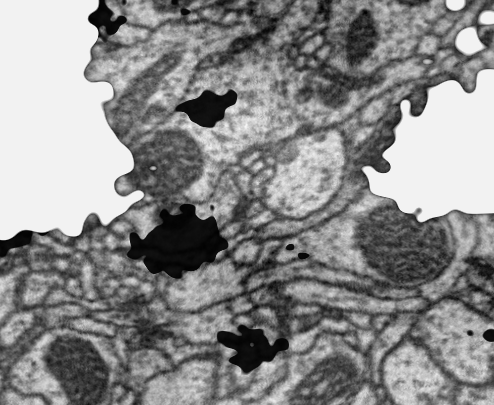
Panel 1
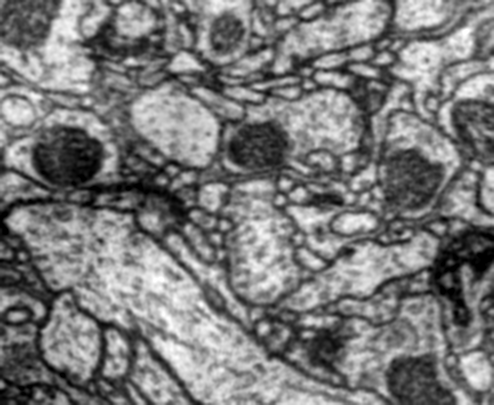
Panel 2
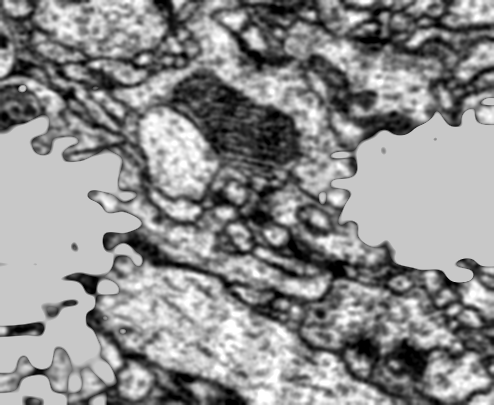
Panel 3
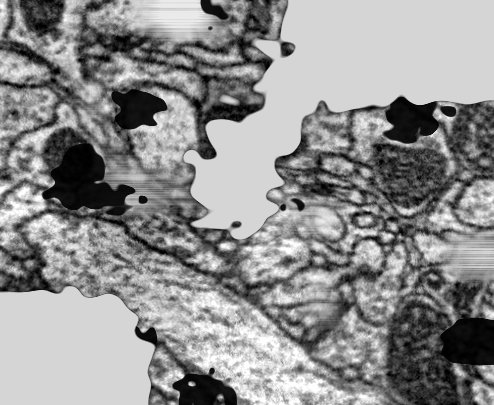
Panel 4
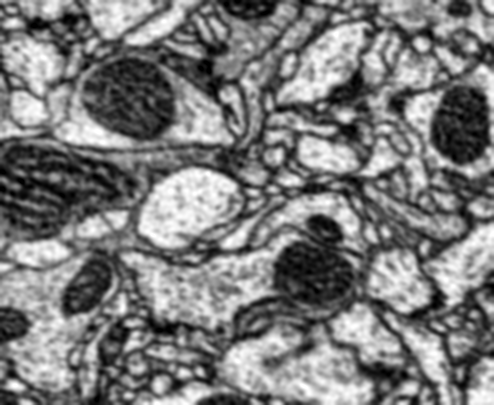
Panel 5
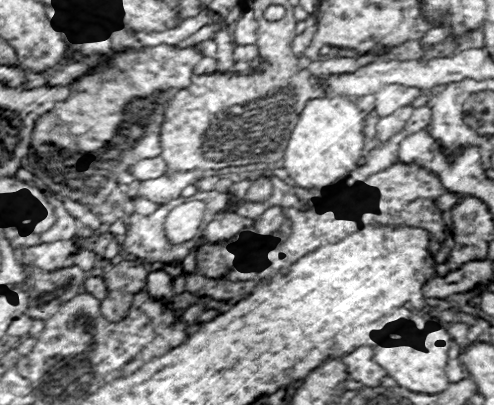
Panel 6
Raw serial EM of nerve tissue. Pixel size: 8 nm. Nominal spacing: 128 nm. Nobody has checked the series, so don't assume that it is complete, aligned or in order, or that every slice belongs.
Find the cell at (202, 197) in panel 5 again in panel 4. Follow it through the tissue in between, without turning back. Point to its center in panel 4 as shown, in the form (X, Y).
(164, 136)

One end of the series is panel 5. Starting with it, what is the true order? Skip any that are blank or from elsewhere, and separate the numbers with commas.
5, 1, 3, 6, 4, 2

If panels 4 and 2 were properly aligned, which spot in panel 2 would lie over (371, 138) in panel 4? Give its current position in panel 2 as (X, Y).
(374, 138)

